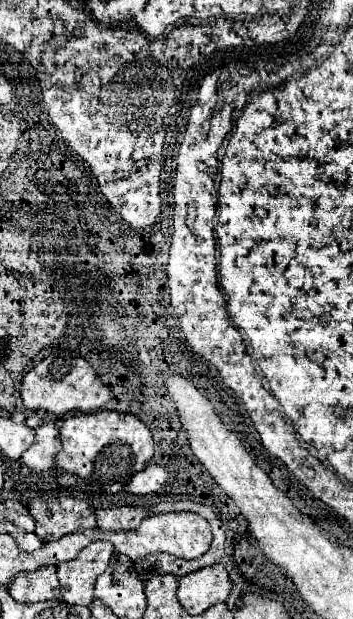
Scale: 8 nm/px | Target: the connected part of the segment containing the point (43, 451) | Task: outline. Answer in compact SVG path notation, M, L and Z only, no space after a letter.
M45 423L35 431L35 443L21 455L21 461L31 471L47 471L53 467L55 453L59 453L59 431L55 423Z

